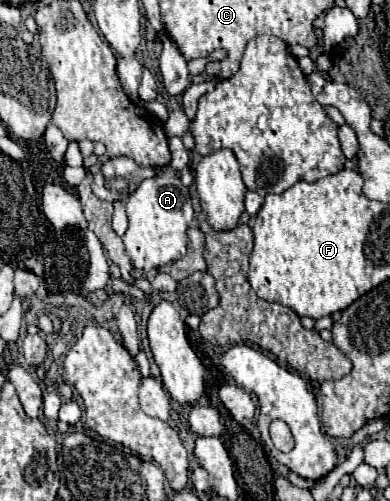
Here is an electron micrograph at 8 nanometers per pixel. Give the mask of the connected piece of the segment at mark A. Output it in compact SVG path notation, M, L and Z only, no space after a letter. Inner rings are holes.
M159 173L157 177L145 179L135 193L127 199L129 229L123 235L125 251L139 271L149 271L181 259L187 253L187 229L193 221L193 205L189 189L181 183L177 173Z

